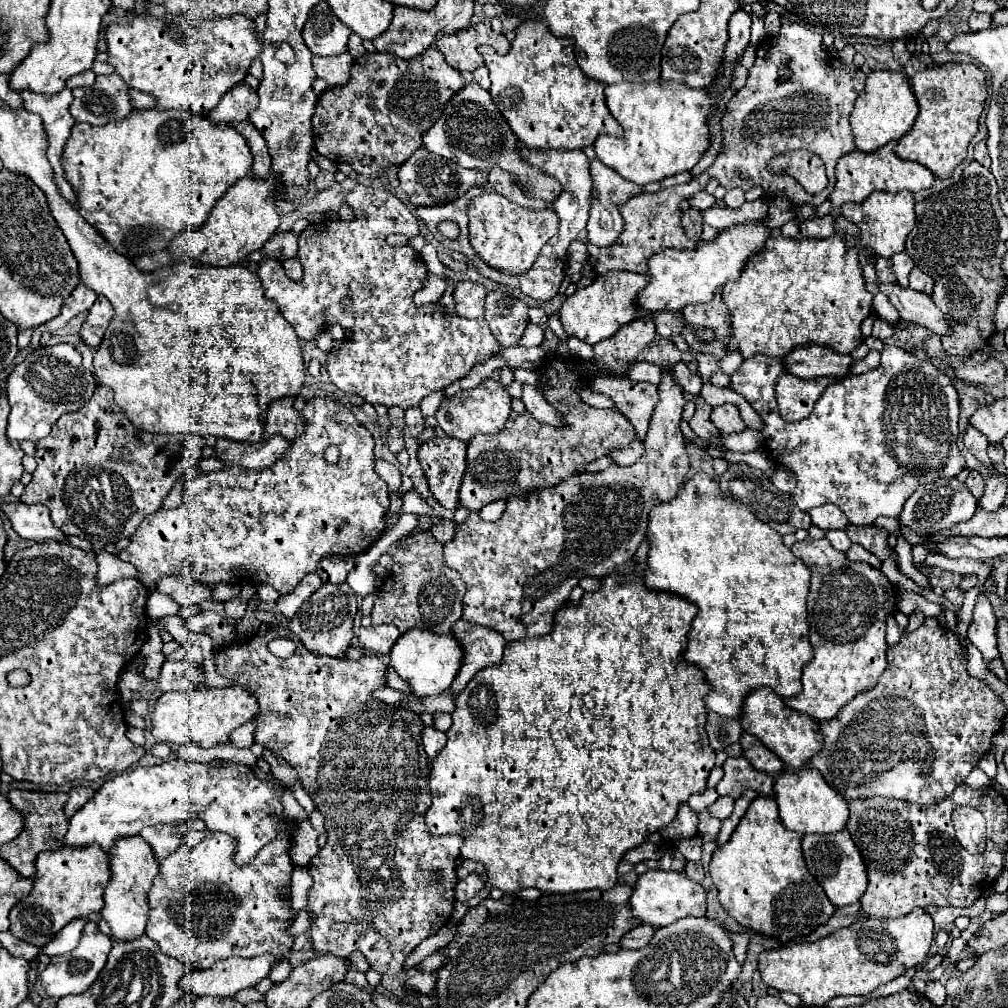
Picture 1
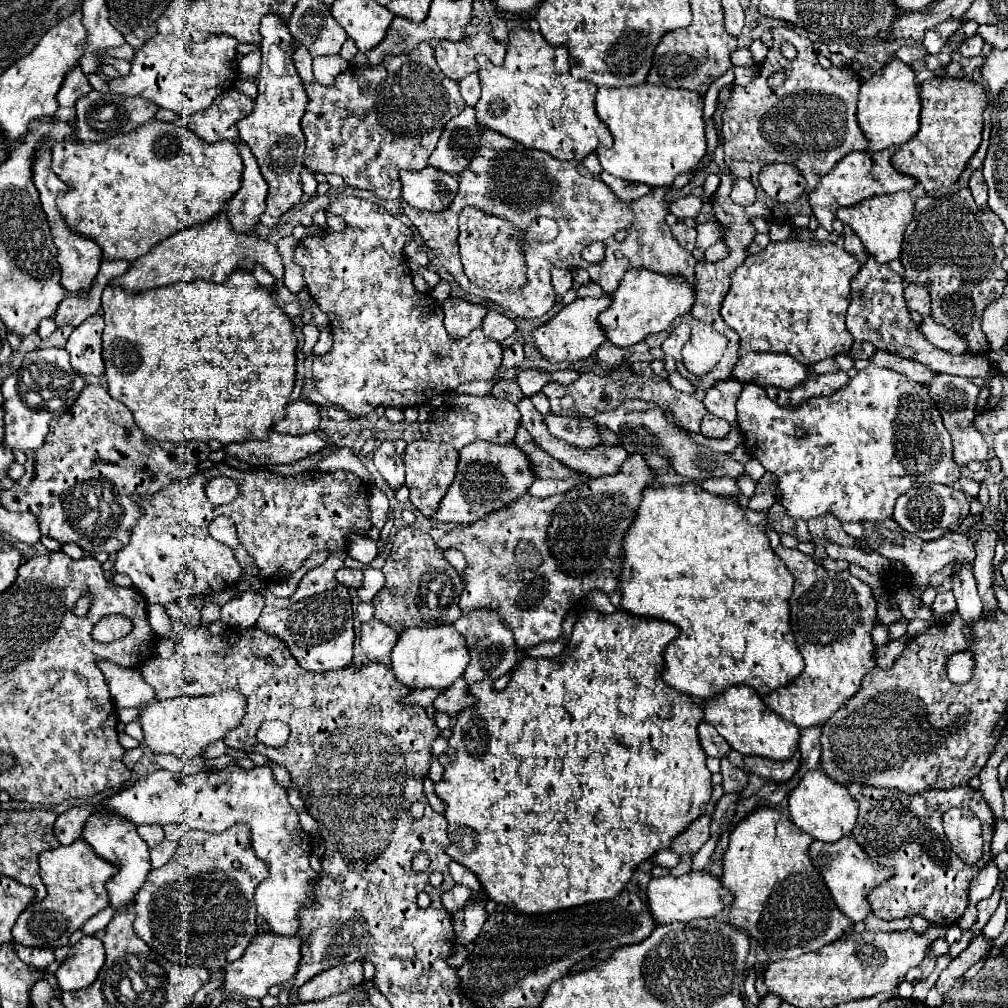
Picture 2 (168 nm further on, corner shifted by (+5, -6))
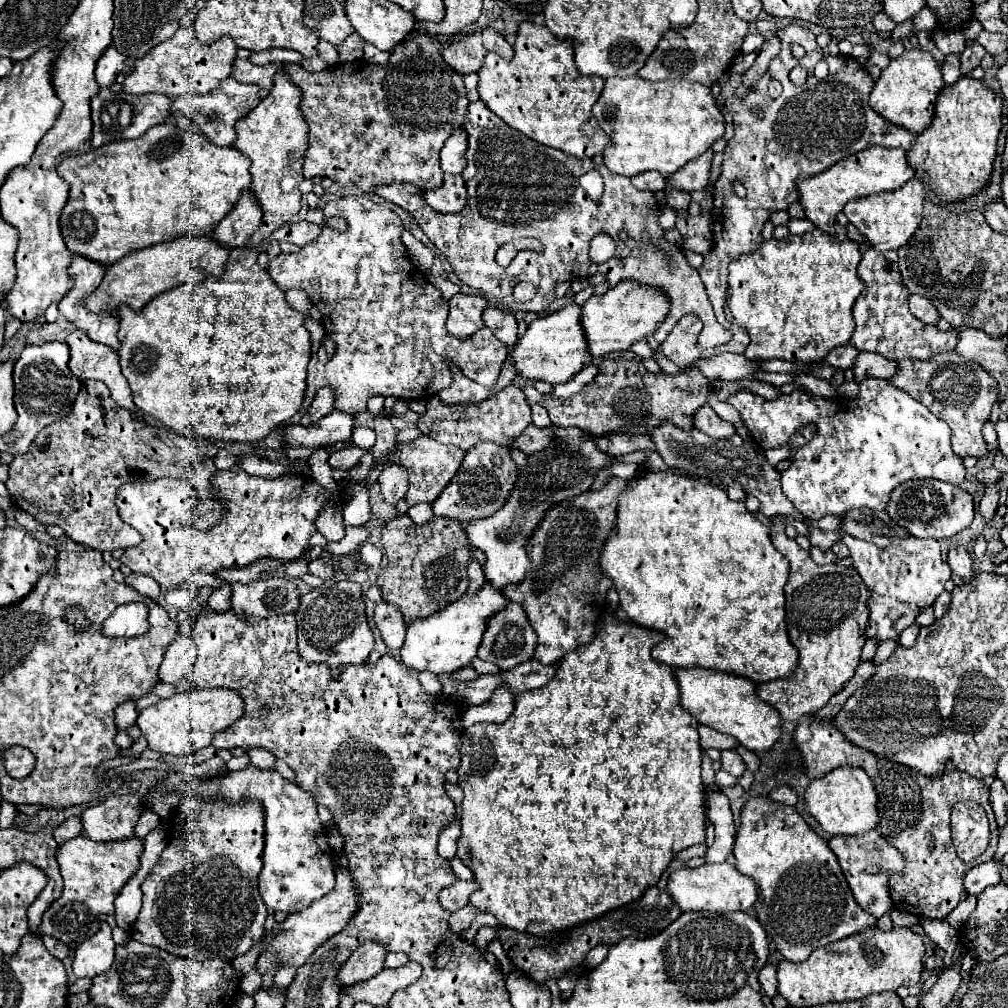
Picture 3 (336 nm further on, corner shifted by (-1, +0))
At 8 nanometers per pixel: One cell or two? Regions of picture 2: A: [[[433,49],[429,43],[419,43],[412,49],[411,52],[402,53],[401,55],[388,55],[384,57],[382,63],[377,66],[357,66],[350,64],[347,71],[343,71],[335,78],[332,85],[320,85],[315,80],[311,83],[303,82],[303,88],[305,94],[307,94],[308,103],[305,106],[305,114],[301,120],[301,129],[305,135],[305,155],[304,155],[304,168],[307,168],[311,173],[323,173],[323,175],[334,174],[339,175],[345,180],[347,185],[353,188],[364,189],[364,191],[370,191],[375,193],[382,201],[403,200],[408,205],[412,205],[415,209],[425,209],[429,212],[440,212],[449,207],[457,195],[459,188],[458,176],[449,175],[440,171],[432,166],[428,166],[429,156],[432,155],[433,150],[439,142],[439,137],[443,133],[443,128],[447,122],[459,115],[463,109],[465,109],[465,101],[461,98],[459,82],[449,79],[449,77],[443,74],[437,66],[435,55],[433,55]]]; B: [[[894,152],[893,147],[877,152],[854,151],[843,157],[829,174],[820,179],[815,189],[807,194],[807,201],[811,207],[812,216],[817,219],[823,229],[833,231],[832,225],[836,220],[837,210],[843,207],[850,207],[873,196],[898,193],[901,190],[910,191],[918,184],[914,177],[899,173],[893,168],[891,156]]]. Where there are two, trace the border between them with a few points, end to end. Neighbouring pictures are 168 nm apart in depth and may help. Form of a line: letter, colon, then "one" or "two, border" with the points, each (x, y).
A: two, border (428, 166), (420, 170), (404, 169), (399, 173), (401, 184), (400, 199)
B: one

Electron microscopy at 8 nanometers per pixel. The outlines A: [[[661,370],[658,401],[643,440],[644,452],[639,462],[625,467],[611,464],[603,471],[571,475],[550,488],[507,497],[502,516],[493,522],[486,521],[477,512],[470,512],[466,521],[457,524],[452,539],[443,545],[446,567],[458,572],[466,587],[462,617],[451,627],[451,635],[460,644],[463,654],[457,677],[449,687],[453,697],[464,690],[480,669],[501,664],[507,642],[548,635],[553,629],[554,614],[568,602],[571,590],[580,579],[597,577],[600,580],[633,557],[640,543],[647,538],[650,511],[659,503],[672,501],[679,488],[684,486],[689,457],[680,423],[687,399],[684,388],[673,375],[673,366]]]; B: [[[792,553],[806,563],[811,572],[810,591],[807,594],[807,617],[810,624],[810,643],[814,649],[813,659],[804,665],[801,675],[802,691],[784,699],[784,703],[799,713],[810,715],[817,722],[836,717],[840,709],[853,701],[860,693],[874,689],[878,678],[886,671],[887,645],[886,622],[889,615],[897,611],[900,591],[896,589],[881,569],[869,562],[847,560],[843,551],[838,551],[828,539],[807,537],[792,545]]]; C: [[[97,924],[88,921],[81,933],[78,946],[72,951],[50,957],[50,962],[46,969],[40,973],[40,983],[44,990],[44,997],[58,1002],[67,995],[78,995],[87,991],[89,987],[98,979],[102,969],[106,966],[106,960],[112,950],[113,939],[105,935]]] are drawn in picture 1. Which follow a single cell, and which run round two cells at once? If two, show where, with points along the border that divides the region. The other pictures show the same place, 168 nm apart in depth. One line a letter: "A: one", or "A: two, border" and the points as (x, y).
A: two, border (460, 618), (495, 630), (506, 642)
B: one
C: one

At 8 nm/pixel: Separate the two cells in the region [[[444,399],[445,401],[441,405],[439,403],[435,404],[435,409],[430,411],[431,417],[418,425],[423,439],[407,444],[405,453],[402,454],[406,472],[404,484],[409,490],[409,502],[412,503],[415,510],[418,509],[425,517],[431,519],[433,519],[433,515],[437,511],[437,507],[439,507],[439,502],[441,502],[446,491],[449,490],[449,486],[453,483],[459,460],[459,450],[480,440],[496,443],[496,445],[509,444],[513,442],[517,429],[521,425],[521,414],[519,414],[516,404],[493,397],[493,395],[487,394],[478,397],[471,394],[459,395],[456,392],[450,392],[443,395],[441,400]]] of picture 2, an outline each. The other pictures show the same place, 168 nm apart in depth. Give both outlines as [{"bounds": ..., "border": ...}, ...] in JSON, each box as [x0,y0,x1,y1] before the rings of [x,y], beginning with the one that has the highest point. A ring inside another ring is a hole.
[{"bounds":[418,392,521,452],"border":[[[456,392],[443,395],[441,405],[435,404],[435,409],[430,411],[431,417],[418,425],[423,439],[432,442],[447,443],[459,452],[465,446],[477,441],[505,445],[513,442],[517,429],[521,425],[521,414],[516,404],[507,400],[501,400],[487,394],[475,396]]]},{"bounds":[402,439,459,519],"border":[[[420,439],[413,441],[405,447],[405,453],[402,454],[403,464],[405,466],[406,480],[410,501],[425,517],[433,519],[439,502],[443,499],[449,486],[453,483],[459,460],[459,452],[453,446],[447,443],[439,443]]]}]

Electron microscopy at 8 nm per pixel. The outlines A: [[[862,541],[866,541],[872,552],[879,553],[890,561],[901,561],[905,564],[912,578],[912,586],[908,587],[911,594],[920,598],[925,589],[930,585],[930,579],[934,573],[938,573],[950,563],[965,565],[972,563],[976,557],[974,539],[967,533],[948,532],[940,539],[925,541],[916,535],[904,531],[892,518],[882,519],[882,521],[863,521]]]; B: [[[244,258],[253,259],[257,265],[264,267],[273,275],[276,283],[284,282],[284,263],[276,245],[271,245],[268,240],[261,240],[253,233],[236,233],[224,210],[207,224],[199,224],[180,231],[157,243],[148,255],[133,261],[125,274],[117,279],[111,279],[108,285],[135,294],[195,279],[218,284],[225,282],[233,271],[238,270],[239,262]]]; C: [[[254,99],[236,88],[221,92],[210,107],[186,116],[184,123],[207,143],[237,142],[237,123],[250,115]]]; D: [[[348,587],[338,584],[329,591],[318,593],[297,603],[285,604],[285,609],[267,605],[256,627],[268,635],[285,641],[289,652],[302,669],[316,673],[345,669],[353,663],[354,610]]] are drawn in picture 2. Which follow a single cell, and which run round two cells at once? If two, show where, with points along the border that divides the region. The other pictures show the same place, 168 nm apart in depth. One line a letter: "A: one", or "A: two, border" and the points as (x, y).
A: one
B: one
C: one
D: one

